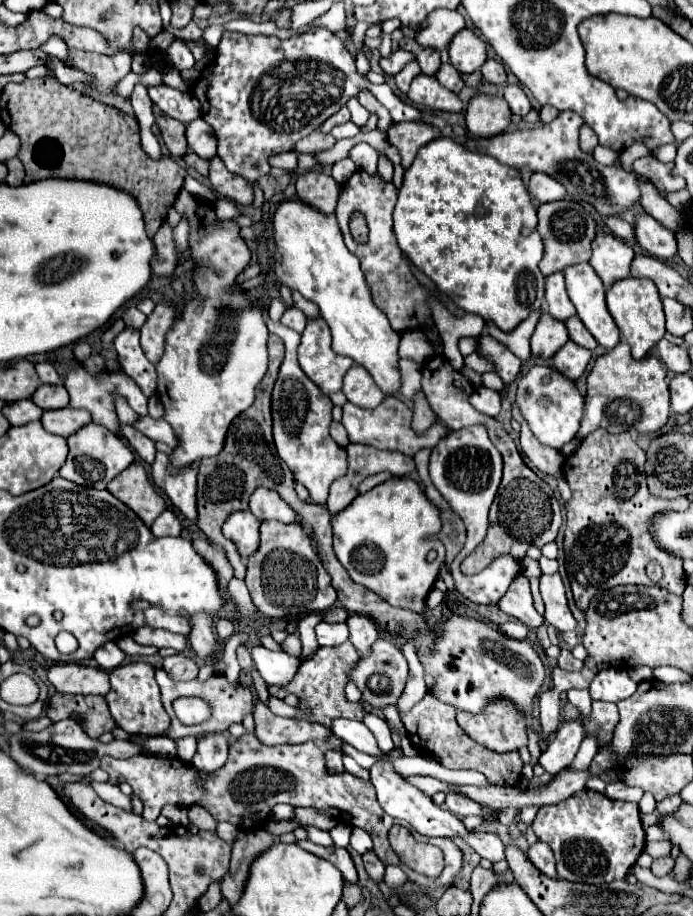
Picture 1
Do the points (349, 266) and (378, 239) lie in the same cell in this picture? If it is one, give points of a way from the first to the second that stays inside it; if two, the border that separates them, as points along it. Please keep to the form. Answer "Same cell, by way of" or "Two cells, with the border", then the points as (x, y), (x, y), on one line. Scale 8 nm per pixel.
Two cells, with the border (334, 214), (341, 228), (347, 249), (360, 259), (360, 268), (365, 276), (367, 287), (370, 289), (372, 302), (381, 311)

